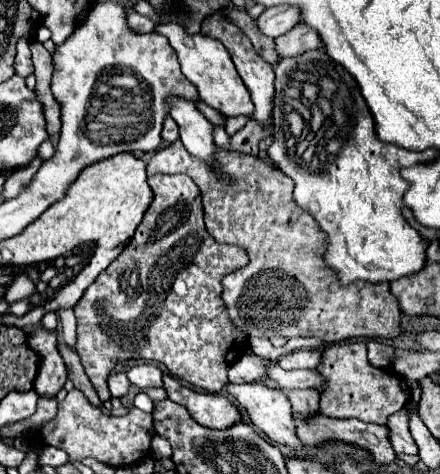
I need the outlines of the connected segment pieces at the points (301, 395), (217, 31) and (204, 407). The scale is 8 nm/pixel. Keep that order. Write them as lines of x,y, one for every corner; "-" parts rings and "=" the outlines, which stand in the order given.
284,390
288,400
292,402
294,414
298,420
308,420
308,416
316,416
320,412
320,394
312,390
=
214,12
210,14
204,22
202,22
202,34
210,36
210,38
216,38
220,40
226,50
230,52
234,64
236,64
236,70
240,74
240,78
244,80
246,88
250,90
250,98
254,102
254,112
252,112
252,118
262,126
262,128
268,128
272,124
272,96
274,96
274,70
272,66
260,56
256,54
256,50
252,48
250,40
244,36
244,32
240,32
240,28
236,28
236,24
232,26
228,20
224,20
224,16
220,16
220,12
=
164,376
164,388
168,398
182,404
192,414
192,418
206,428
224,430
242,420
238,408
222,394
196,392
172,376

